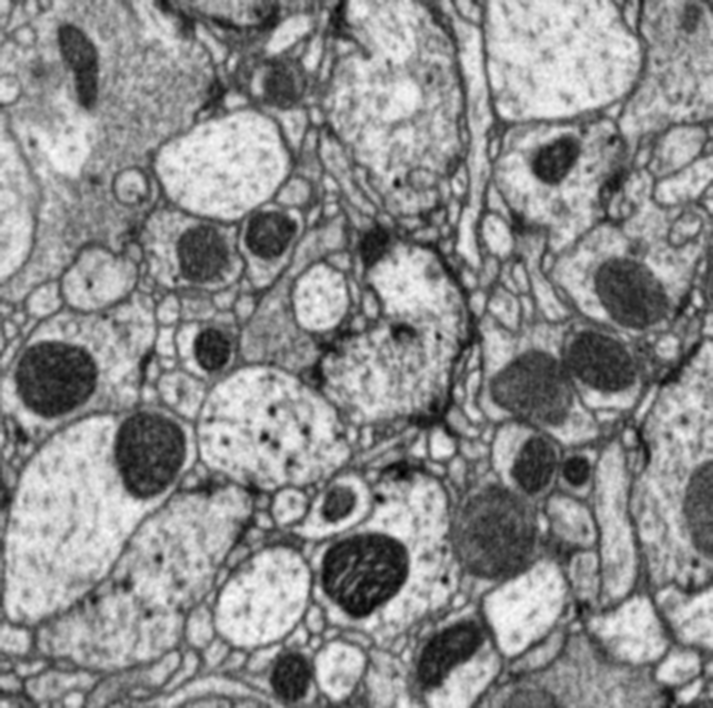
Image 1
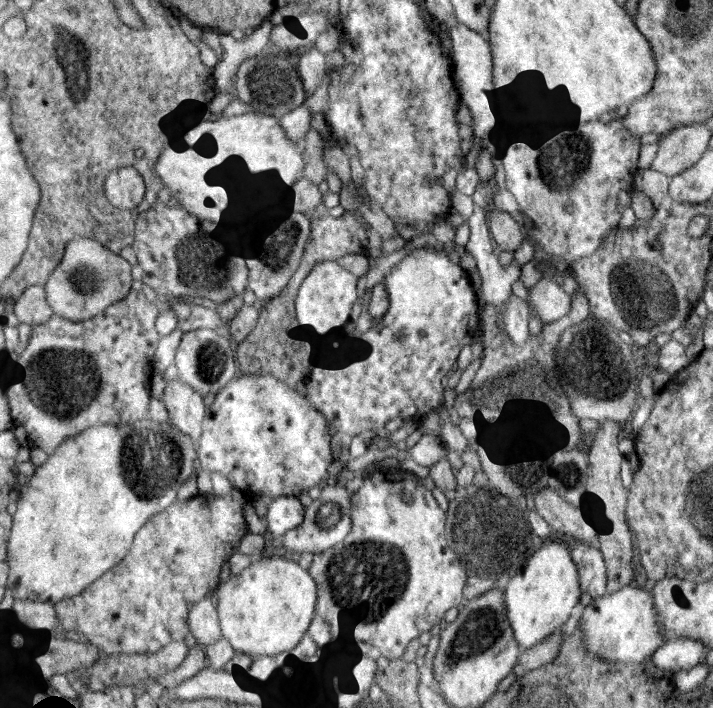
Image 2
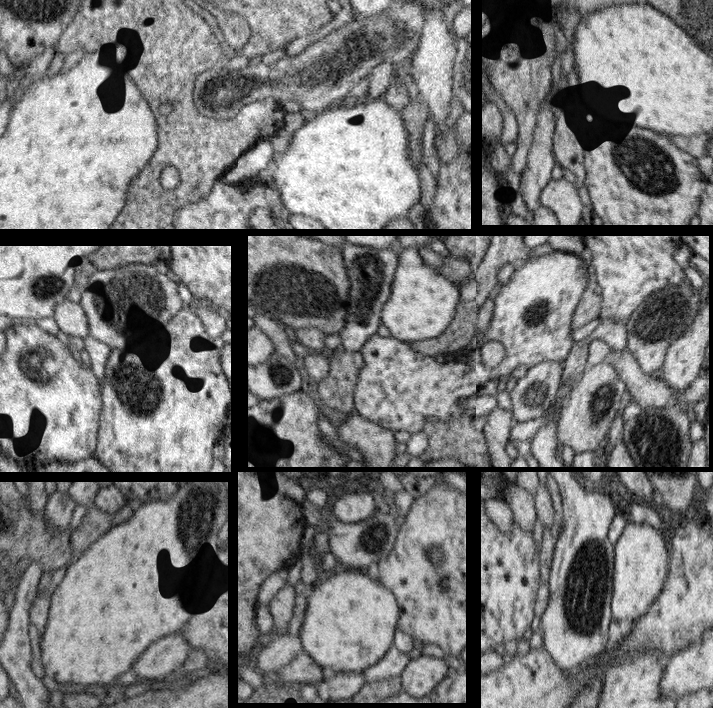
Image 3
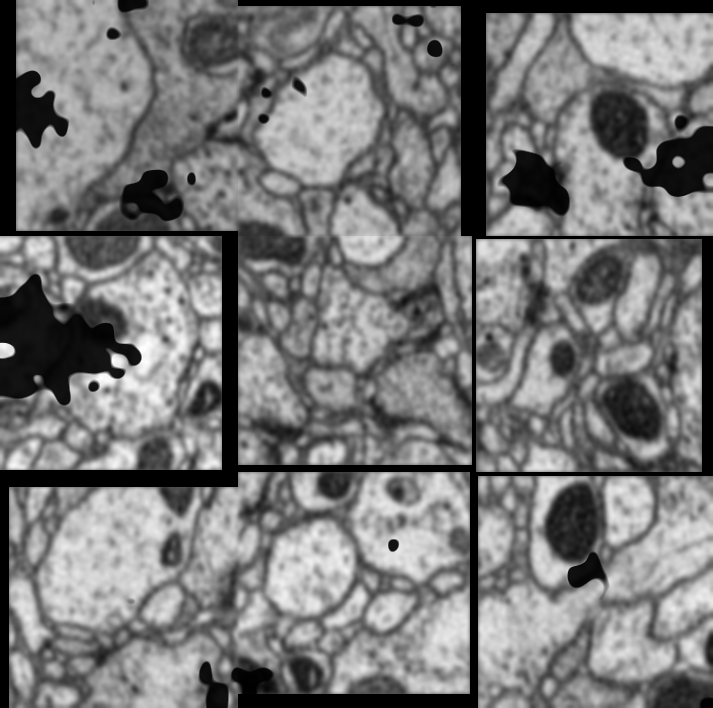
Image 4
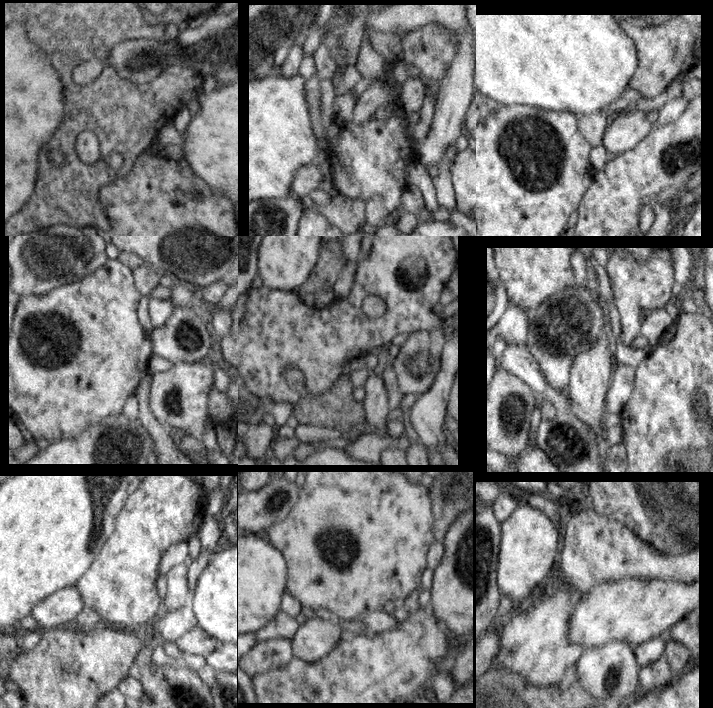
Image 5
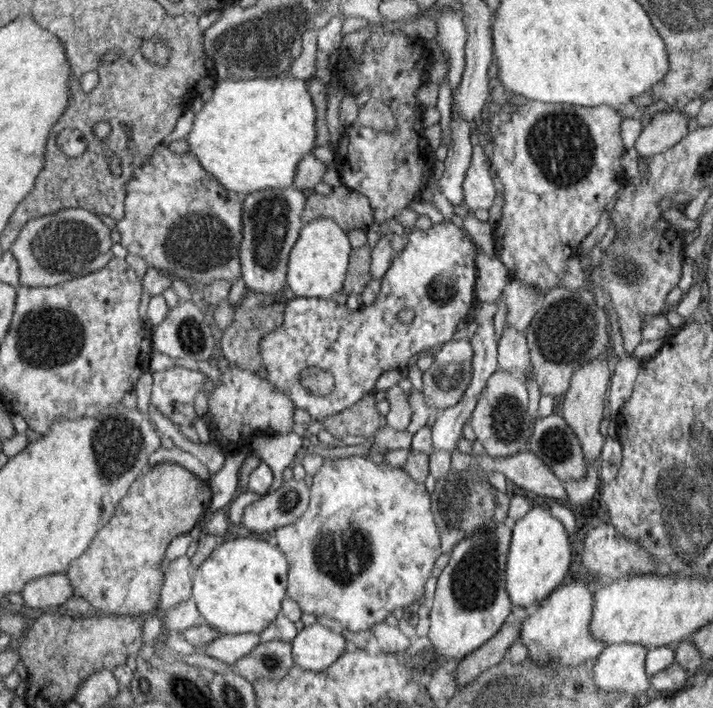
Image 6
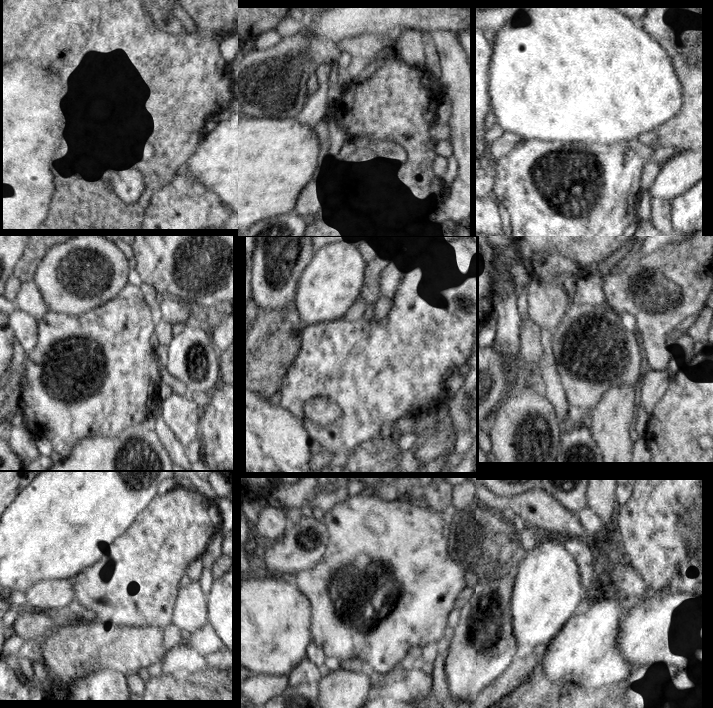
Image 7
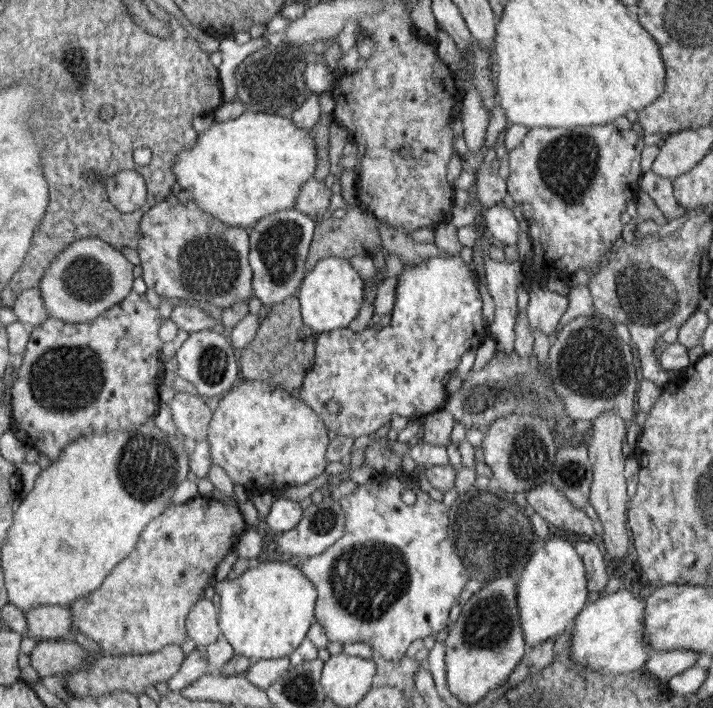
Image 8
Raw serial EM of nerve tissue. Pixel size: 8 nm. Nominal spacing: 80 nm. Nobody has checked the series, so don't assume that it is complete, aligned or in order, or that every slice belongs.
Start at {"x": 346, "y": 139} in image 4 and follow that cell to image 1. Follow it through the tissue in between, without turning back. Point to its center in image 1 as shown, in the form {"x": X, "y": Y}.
{"x": 225, "y": 167}

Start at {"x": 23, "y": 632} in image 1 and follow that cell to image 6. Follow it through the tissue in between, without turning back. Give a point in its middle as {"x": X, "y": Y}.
{"x": 55, "y": 590}

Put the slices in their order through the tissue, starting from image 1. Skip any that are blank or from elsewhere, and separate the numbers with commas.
1, 2, 8, 7, 6, 5, 3, 4

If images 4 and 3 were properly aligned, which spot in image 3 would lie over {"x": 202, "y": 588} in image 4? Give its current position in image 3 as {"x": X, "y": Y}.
{"x": 220, "y": 632}

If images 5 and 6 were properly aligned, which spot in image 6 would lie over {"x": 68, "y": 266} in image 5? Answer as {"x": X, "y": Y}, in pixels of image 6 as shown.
{"x": 75, "y": 263}

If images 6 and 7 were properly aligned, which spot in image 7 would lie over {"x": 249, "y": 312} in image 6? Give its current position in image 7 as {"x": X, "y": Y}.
{"x": 260, "y": 343}

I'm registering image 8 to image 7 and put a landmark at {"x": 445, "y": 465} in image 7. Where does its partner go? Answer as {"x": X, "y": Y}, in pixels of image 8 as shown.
{"x": 442, "y": 460}

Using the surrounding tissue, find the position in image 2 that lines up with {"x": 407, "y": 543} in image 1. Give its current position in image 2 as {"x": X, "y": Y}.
{"x": 404, "y": 546}

